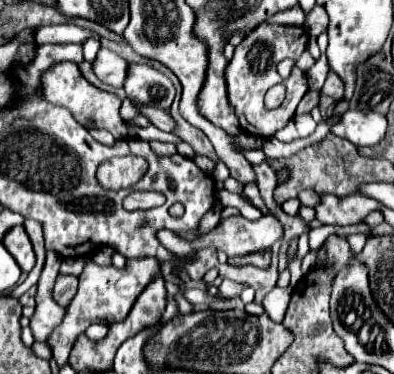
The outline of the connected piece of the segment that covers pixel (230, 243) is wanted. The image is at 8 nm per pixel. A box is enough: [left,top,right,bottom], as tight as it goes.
[185,214,283,258]

